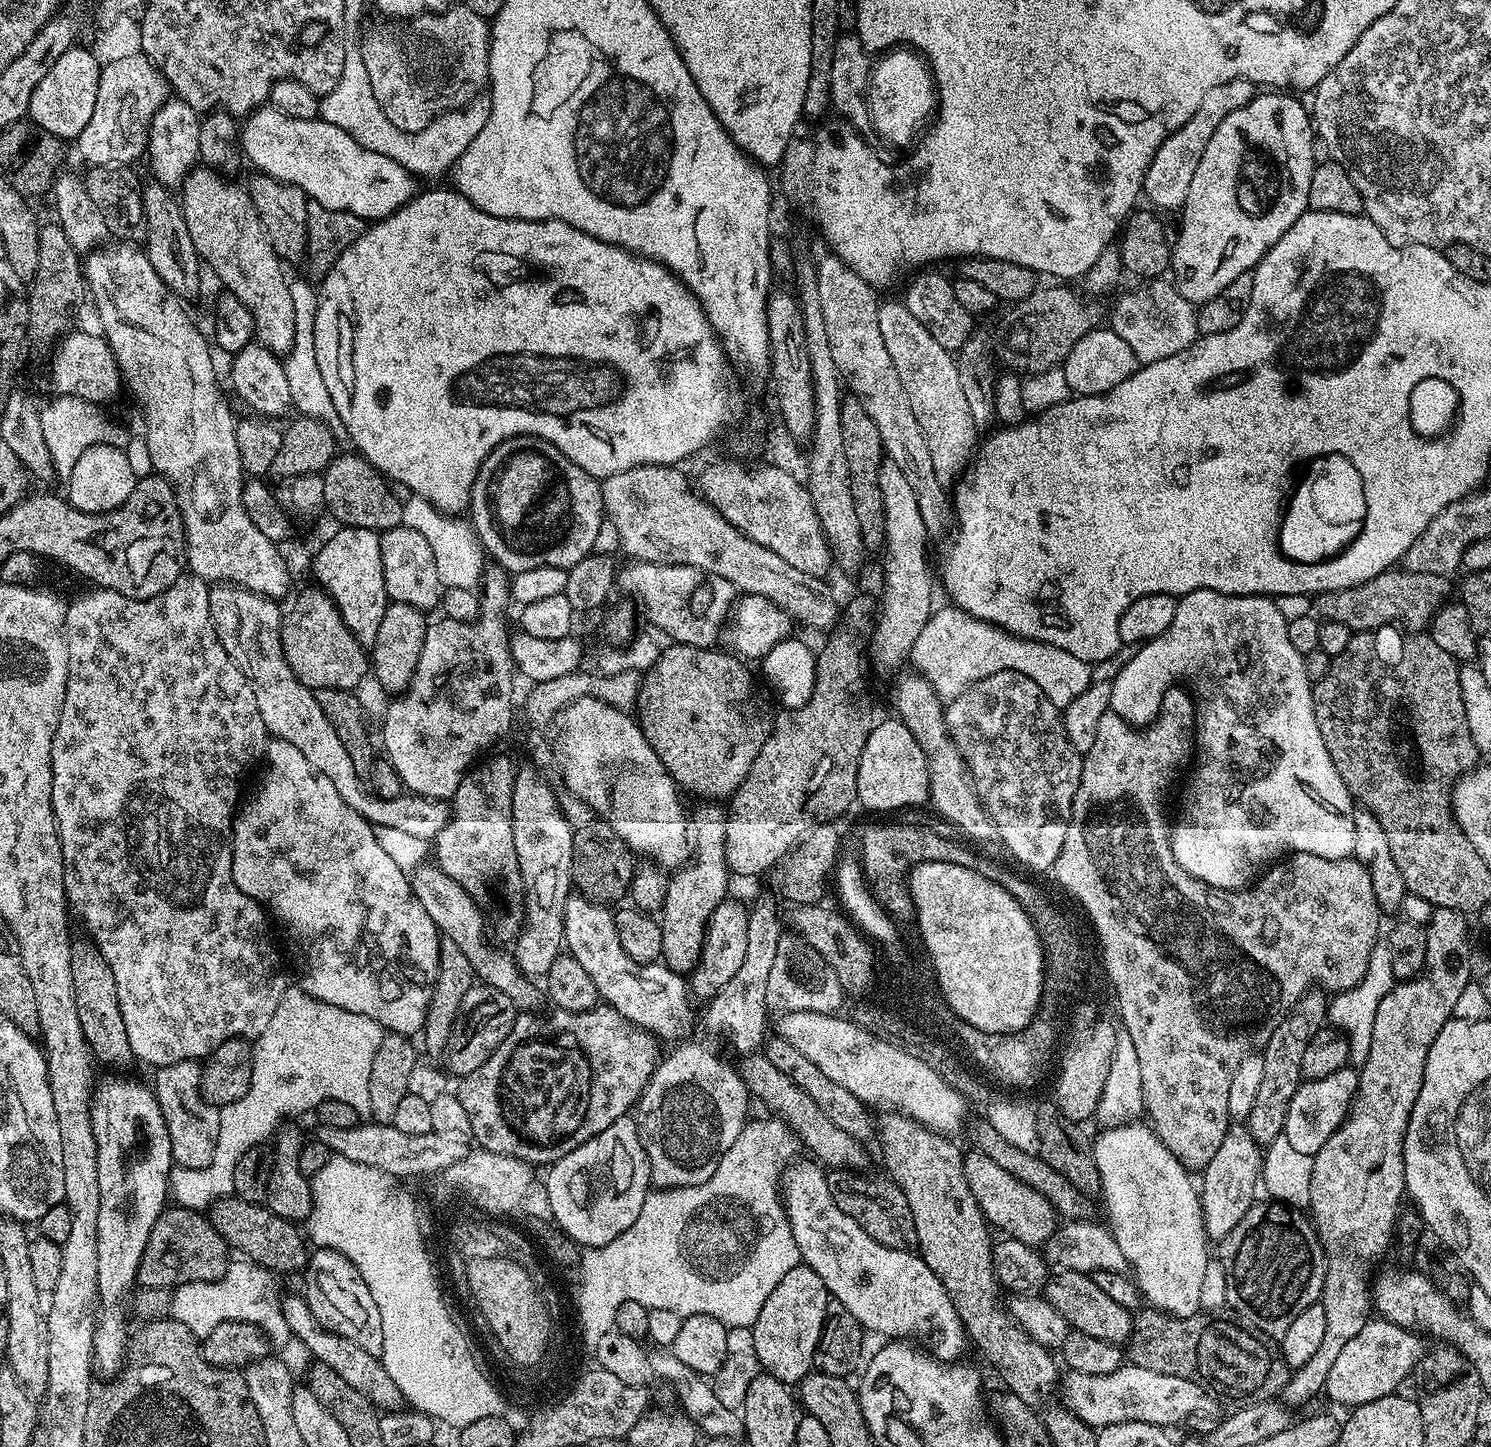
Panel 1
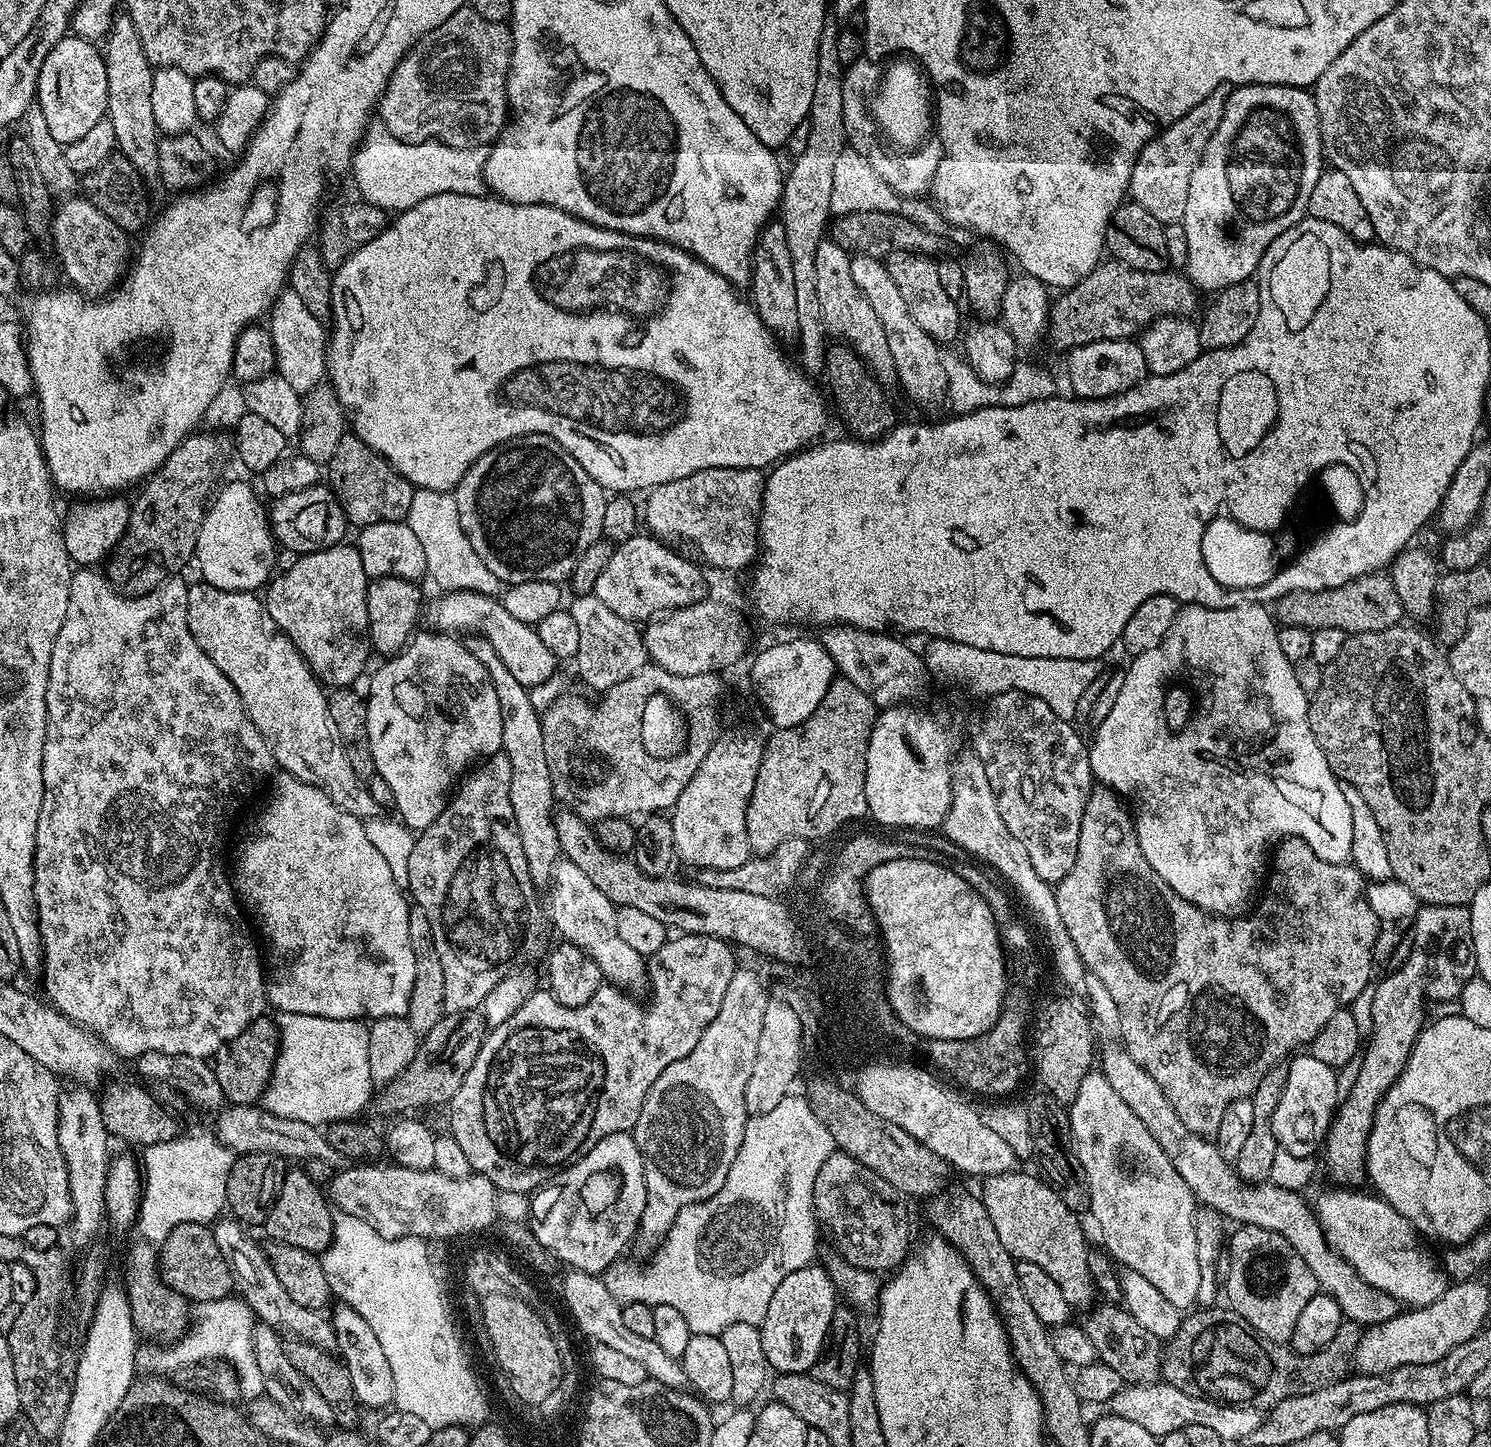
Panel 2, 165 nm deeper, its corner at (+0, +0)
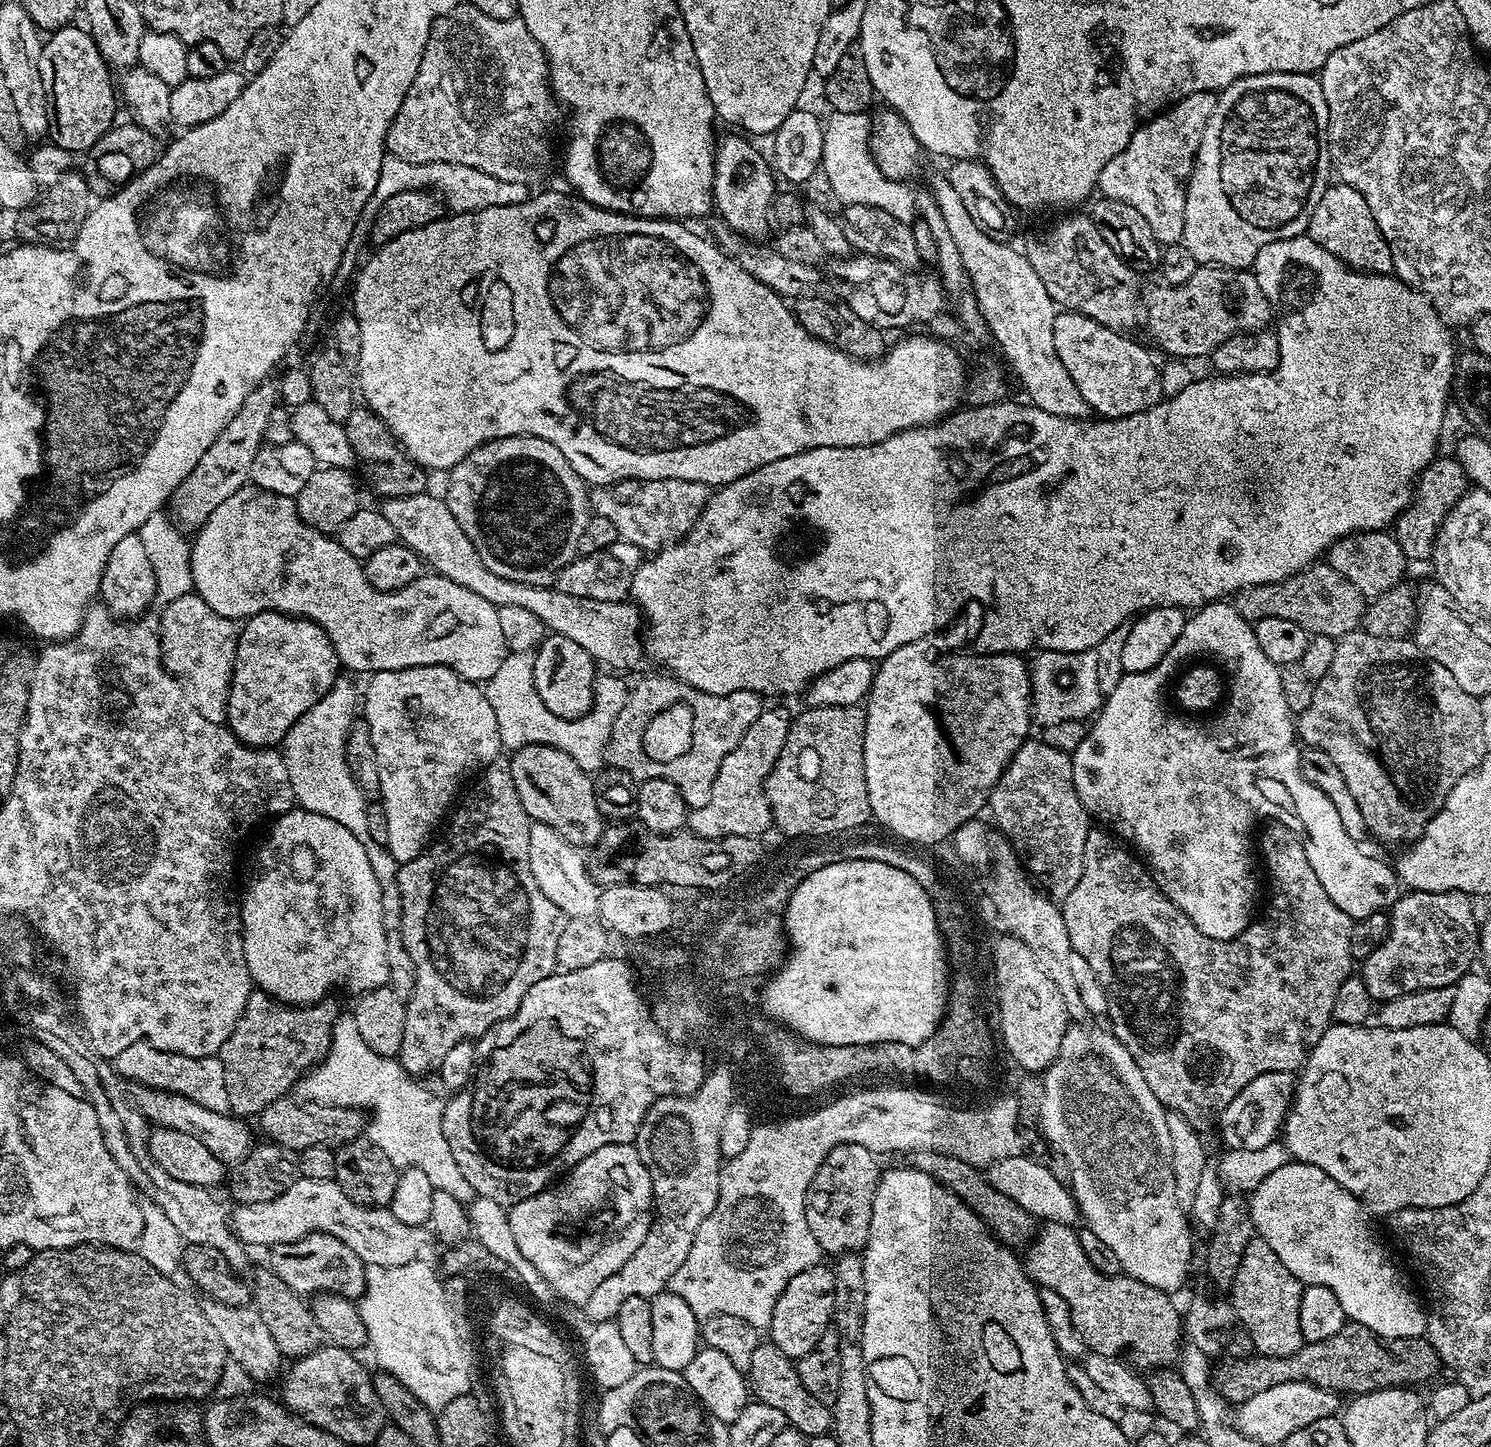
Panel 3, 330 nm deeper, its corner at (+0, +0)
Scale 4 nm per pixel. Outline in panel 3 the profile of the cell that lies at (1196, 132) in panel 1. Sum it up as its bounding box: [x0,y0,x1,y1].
[1099,92,1216,246]

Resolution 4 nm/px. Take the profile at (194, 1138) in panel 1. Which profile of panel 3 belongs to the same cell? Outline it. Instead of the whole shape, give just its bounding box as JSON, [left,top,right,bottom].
[114,1040,228,1112]

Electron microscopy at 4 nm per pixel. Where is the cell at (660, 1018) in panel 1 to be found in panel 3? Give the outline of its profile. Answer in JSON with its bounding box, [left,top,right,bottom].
[530,823,601,917]

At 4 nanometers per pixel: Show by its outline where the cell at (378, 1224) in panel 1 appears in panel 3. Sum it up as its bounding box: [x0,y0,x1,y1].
[358,1264,468,1414]

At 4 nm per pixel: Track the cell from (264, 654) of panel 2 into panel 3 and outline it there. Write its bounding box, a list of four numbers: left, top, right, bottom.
[158,594,240,724]

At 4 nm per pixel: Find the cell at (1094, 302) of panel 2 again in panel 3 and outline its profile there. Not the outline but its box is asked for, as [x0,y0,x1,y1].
[1142,266,1274,358]

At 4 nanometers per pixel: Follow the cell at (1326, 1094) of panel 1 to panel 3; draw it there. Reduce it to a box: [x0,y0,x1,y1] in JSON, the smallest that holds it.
[1218,1072,1294,1150]

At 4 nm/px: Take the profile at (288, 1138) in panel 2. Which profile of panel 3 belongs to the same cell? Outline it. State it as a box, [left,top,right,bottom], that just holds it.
[134,1086,254,1166]

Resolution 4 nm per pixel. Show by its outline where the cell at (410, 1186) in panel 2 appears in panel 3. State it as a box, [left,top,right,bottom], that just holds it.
[230,1178,422,1266]

